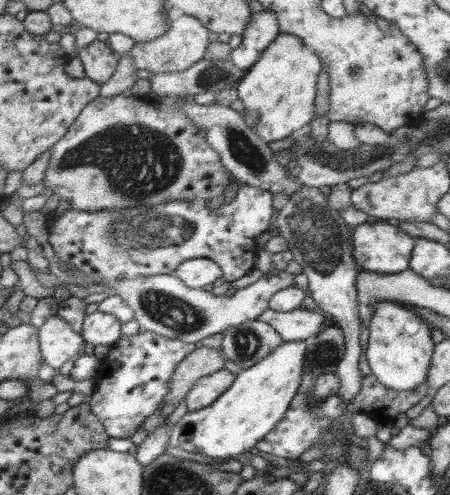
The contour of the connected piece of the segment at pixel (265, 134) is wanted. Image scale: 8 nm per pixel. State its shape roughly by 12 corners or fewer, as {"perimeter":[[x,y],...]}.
{"perimeter":[[280,31],[236,82],[266,144],[315,116],[317,53]]}

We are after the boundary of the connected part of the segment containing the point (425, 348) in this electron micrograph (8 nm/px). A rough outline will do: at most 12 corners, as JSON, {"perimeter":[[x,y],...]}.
{"perimeter":[[373,305],[366,360],[378,382],[428,380],[434,342],[418,315]]}

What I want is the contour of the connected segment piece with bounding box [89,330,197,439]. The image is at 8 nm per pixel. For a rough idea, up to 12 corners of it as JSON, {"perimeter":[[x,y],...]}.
{"perimeter":[[146,330],[100,361],[90,410],[130,439],[196,343]]}

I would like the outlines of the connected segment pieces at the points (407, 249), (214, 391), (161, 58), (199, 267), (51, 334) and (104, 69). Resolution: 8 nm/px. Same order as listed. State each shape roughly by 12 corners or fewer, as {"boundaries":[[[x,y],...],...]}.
{"boundaries":[[[387,222],[352,228],[358,267],[408,270],[415,239]],[[227,369],[199,378],[186,394],[188,411],[216,402],[236,378]],[[183,14],[170,30],[128,53],[153,73],[188,70],[204,59],[208,29]],[[192,258],[174,270],[190,288],[209,289],[223,279],[209,258]],[[57,315],[38,328],[44,362],[60,369],[86,343]],[[96,39],[78,50],[85,76],[99,85],[116,71],[117,54]]]}

